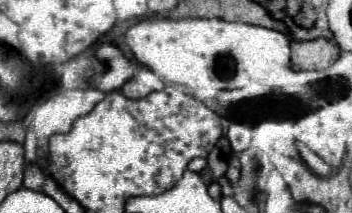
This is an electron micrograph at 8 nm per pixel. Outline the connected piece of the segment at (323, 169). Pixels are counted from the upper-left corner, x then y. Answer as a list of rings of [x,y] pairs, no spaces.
[[[301,147],[301,159],[309,165],[309,169],[311,171],[315,171],[317,175],[321,175],[321,177],[327,177],[327,175],[331,175],[331,167],[317,155],[317,153],[313,153],[309,147]]]

